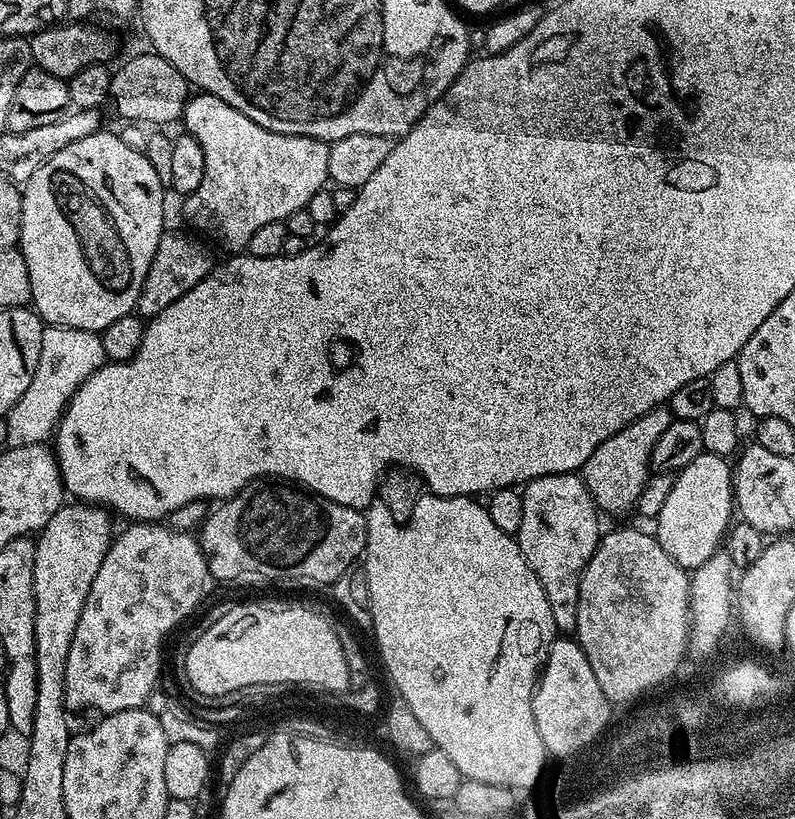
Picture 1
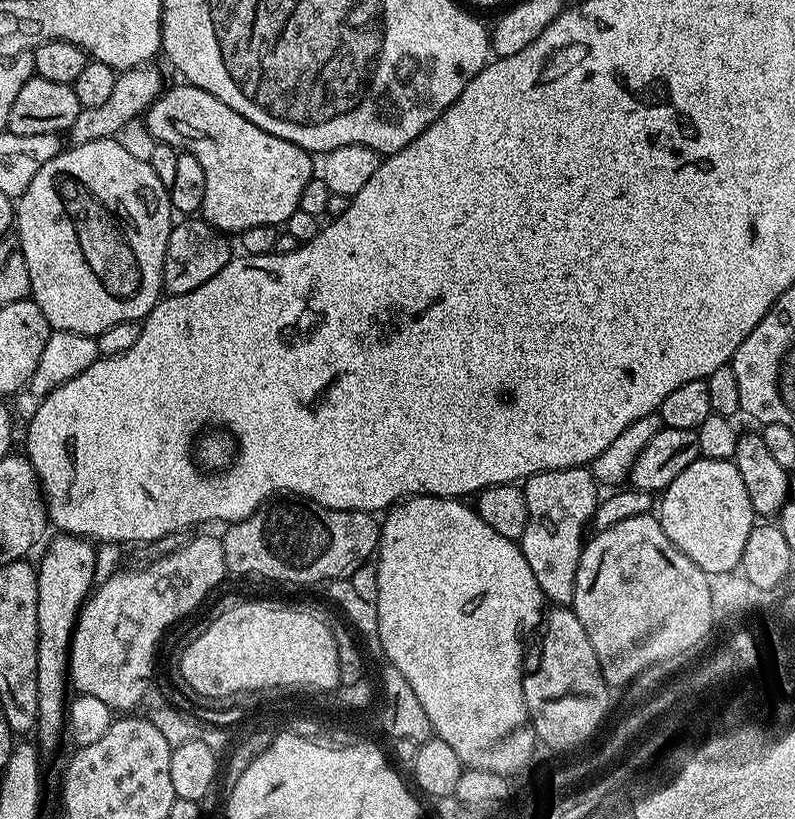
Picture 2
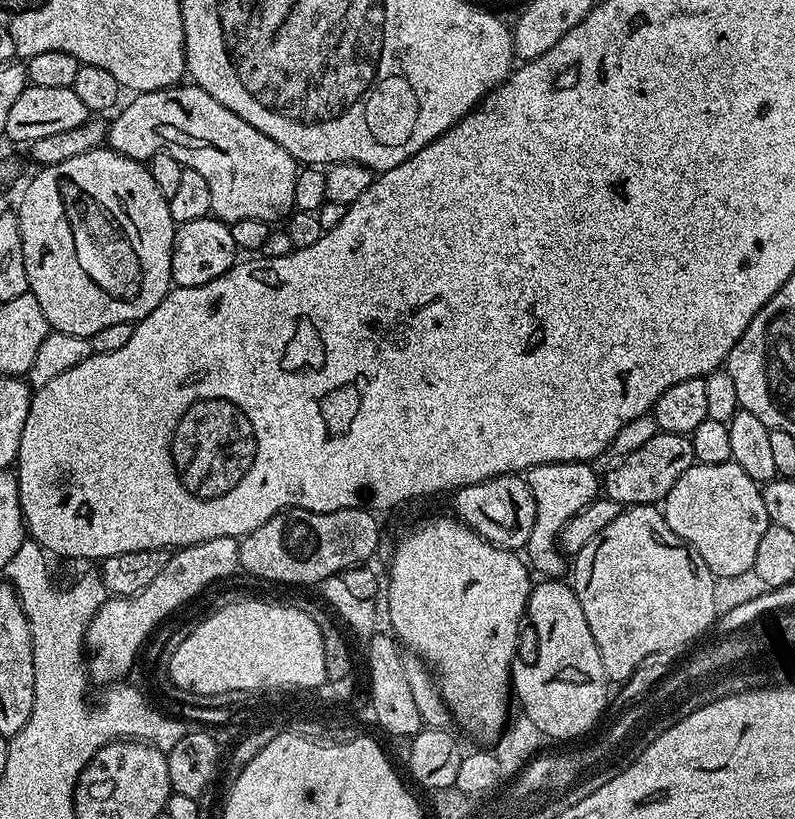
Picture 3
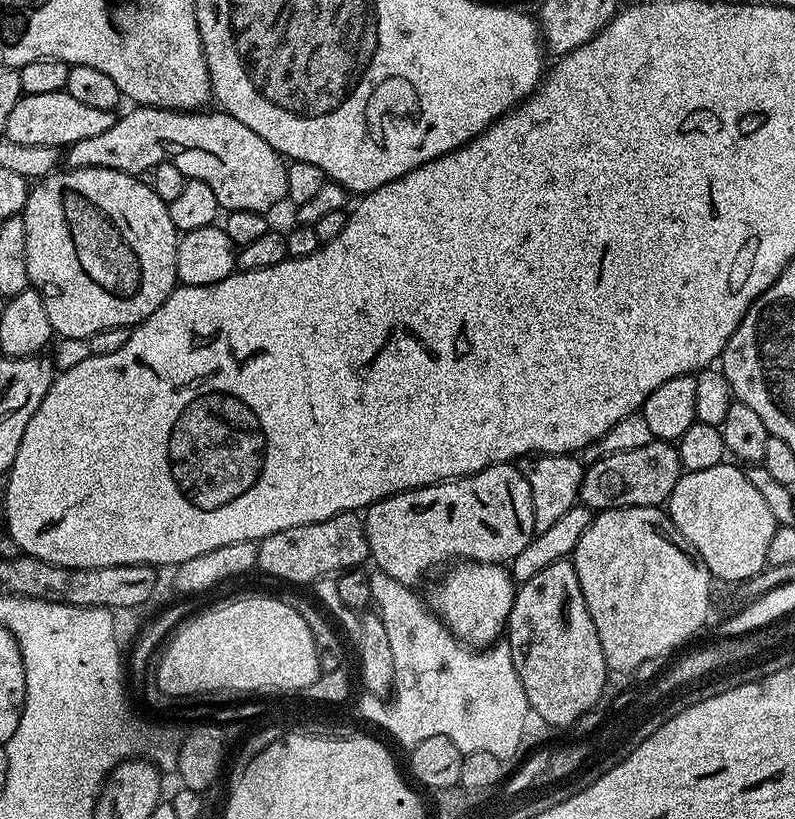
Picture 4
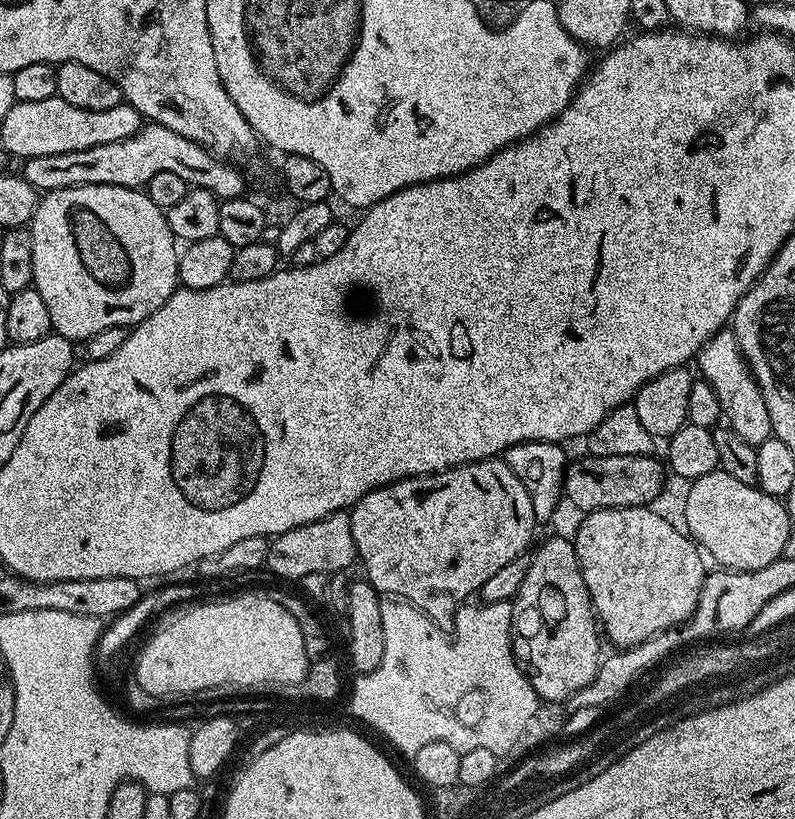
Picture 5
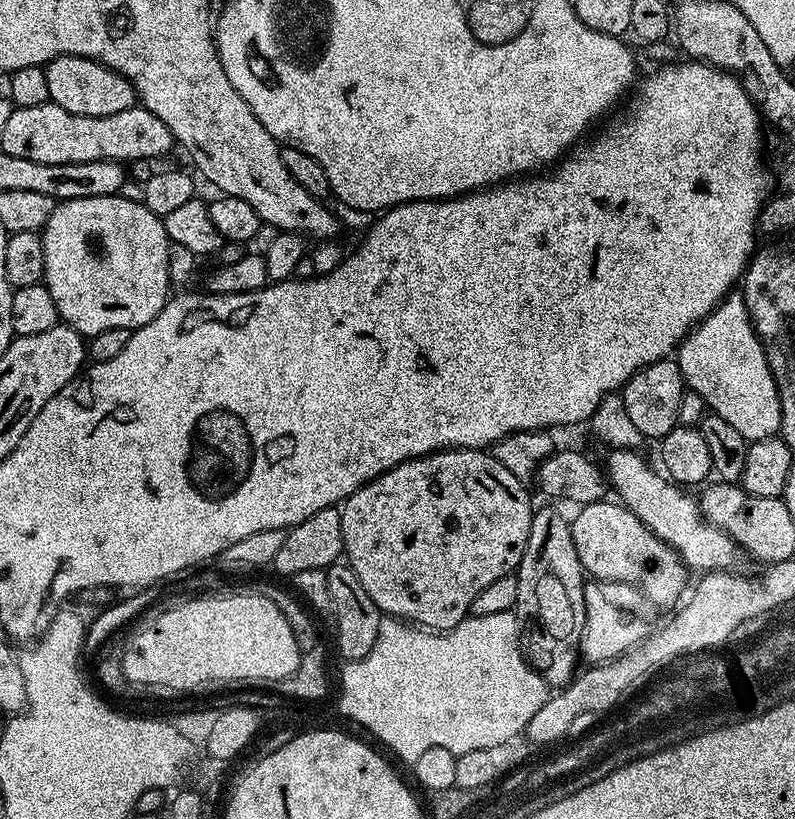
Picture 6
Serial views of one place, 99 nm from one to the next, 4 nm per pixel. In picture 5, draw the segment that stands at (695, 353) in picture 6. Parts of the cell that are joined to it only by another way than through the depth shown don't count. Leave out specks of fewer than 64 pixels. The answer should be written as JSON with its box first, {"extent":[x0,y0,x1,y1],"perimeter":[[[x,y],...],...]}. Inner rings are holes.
{"extent":[698,330,773,444],"perimeter":[[[731,330],[715,332],[704,343],[704,347],[698,353],[698,361],[703,379],[714,386],[714,394],[718,394],[721,417],[726,421],[727,427],[736,431],[742,442],[761,444],[773,435],[770,422],[770,410],[766,410],[766,398],[762,398],[762,390],[758,382],[748,370],[748,364],[744,361],[744,355],[736,341],[736,335]]]}

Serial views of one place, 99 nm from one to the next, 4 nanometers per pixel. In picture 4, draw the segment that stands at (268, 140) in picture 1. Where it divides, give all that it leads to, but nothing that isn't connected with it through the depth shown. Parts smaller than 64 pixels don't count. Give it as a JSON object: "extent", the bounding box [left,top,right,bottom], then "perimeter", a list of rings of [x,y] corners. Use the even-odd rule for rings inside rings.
{"extent":[62,106,288,214],"perimeter":[[[136,106],[128,112],[117,115],[114,126],[102,134],[94,134],[94,138],[82,138],[82,142],[68,145],[63,153],[62,160],[70,168],[109,168],[119,172],[133,174],[147,173],[154,166],[162,162],[170,162],[182,170],[182,174],[189,180],[206,182],[210,190],[214,190],[214,198],[218,198],[221,209],[233,212],[234,210],[254,210],[265,214],[271,213],[271,208],[279,200],[286,197],[286,170],[288,164],[285,157],[266,142],[266,138],[258,138],[250,126],[242,126],[238,118],[229,116],[223,110],[208,112],[175,112],[169,108],[146,108]]]}

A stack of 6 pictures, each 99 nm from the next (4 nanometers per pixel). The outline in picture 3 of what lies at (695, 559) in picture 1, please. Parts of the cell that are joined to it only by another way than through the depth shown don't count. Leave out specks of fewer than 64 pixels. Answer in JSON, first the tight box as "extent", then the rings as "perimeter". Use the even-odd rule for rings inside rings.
{"extent":[662,463,770,576],"perimeter":[[[693,463],[664,497],[662,511],[670,530],[698,553],[713,576],[745,574],[754,566],[758,542],[770,523],[760,489],[761,485],[737,464]]]}

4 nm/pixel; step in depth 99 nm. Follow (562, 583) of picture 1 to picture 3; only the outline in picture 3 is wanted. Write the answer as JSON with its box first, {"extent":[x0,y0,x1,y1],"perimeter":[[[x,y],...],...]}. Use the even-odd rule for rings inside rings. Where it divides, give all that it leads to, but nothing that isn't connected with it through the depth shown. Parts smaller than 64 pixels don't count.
{"extent":[526,460,602,578],"perimeter":[[[575,460],[565,464],[543,464],[528,469],[526,479],[534,494],[536,513],[534,530],[530,530],[530,538],[526,545],[526,560],[533,573],[541,572],[539,575],[544,578],[560,578],[565,575],[566,557],[558,547],[562,530],[566,522],[570,522],[574,514],[578,514],[578,510],[597,499],[602,488],[598,474],[596,478],[592,467],[591,463]]]}

